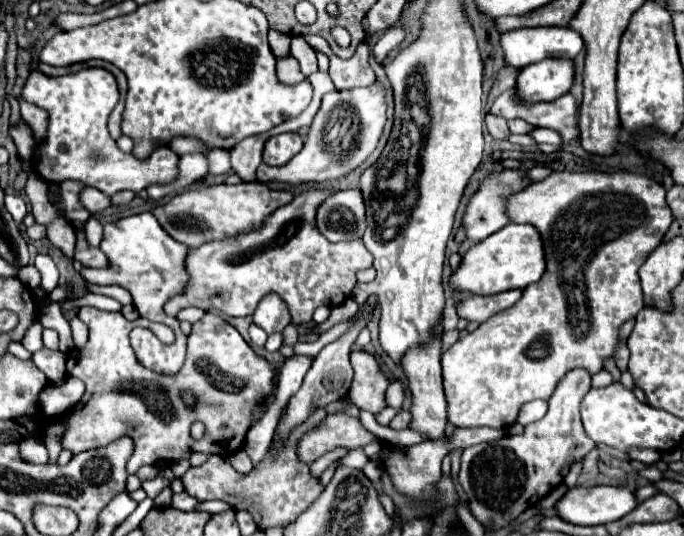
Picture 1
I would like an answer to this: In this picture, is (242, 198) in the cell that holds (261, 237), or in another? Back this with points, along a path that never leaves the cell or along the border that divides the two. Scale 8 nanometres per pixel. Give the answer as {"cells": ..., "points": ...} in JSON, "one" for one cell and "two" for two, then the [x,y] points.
{"cells":"two","points":[[219,241],[227,237],[256,230],[256,228],[263,225],[263,221],[272,212],[289,204]]}

